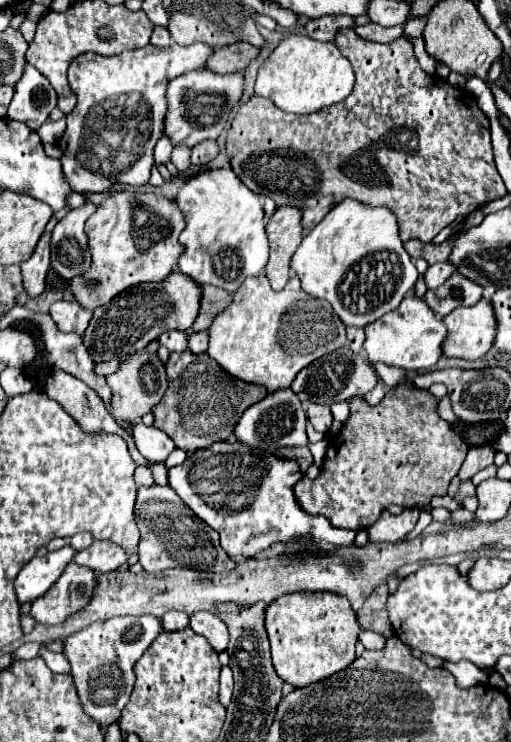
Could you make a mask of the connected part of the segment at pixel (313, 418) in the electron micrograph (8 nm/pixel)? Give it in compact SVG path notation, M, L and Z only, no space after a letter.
M310 403L308 405L308 421L314 425L316 431L328 433L332 427L332 411L328 405L318 405L318 403Z

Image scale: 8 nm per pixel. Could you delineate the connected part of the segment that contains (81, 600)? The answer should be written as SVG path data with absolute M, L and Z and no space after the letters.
M70 561L62 577L32 603L32 617L42 625L62 625L66 617L80 613L90 603L96 589L96 573Z

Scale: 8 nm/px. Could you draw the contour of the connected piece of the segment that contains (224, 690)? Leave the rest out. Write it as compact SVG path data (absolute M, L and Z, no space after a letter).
M226 665L222 667L220 671L220 703L224 707L228 707L230 699L232 699L232 687L234 687L234 681L232 681L232 669Z

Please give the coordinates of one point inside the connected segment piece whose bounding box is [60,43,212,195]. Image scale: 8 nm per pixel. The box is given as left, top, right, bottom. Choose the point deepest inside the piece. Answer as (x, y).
(111, 133)

